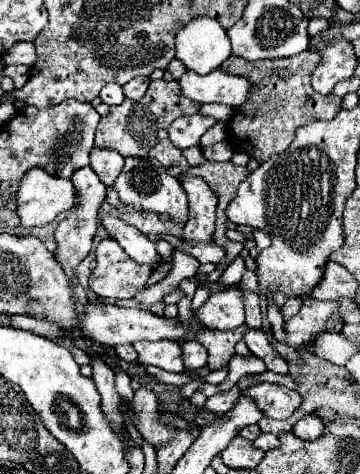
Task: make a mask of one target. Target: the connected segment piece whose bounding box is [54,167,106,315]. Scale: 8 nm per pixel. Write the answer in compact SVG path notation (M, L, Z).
M86 167L86 169L80 169L72 175L72 183L74 183L74 191L76 191L76 197L78 197L78 203L66 211L66 219L60 221L56 233L54 233L54 241L56 241L56 251L54 251L54 257L56 261L60 263L62 271L70 277L72 281L72 289L76 293L76 311L82 315L84 313L84 307L86 307L86 291L84 287L78 283L78 277L76 277L76 267L84 261L84 257L90 253L92 249L92 241L94 241L94 235L96 235L96 229L98 229L98 209L100 205L104 203L106 199L106 187L102 185L102 181L96 177L96 173Z

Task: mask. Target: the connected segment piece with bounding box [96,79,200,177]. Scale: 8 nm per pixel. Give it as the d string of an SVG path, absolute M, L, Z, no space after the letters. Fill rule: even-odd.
M152 81L146 95L140 101L124 99L120 105L110 107L110 113L100 119L96 129L96 147L116 149L122 157L154 157L158 159L168 173L180 177L190 169L186 157L178 147L168 139L168 125L184 115L194 115L200 107L186 97L180 97L176 81Z

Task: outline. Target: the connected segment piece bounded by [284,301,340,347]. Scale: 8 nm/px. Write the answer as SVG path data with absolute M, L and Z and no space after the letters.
M302 301L300 313L284 321L288 331L288 345L290 347L302 347L314 339L316 333L324 331L328 317L340 317L336 303L322 303L322 301Z

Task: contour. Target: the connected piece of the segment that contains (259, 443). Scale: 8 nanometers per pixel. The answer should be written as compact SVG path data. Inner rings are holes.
M262 431L262 433L256 437L254 445L256 445L258 449L262 449L262 451L268 451L268 449L274 449L274 447L278 445L278 437L272 435L272 433L264 433L264 431Z

